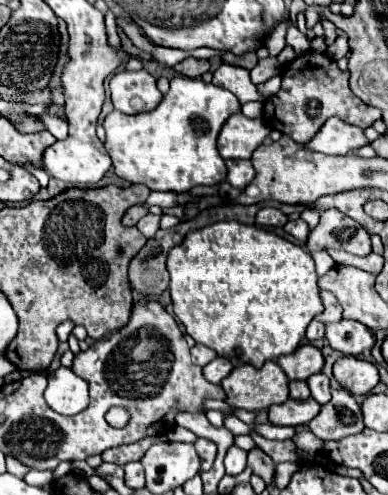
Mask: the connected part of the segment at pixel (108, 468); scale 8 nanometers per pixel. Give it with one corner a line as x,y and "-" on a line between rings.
103,462
100,466
95,468
95,471
97,471
96,475
98,476
108,474
118,478
124,478
125,475
123,467
114,463
107,463
107,462

